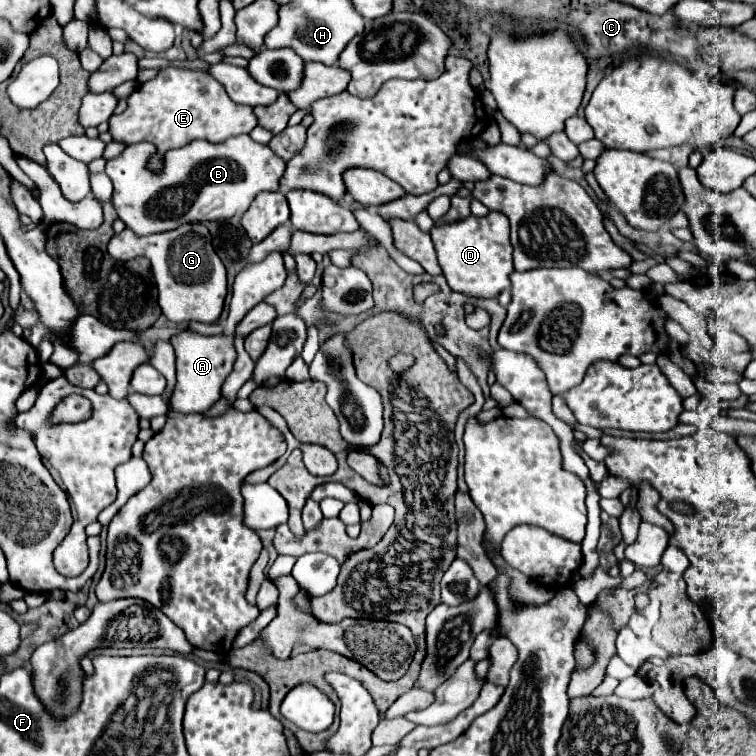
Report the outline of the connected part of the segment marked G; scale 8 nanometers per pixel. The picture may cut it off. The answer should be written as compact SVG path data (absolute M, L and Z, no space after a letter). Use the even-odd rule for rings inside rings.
M188 223L168 233L144 237L124 229L122 233L110 239L108 253L120 261L140 255L150 259L152 273L160 293L158 303L168 321L214 323L220 317L226 297L226 269L212 247L210 231L202 223Z

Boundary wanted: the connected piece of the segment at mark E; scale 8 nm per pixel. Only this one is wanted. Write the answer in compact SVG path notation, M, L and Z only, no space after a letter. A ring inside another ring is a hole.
M160 69L158 75L128 97L128 109L120 115L112 115L110 133L114 141L124 141L128 145L148 141L158 147L158 151L170 151L184 147L190 141L206 139L210 143L220 143L224 139L250 133L256 127L256 117L252 107L238 105L228 99L224 87L212 79L212 75L202 71Z

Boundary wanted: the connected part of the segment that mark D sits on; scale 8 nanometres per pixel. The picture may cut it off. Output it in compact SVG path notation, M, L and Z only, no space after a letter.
M490 211L486 217L468 215L466 219L446 225L434 225L430 229L432 241L438 251L438 261L452 291L474 299L490 299L498 297L500 291L510 289L508 275L514 271L514 265L508 231L510 223L498 211Z

